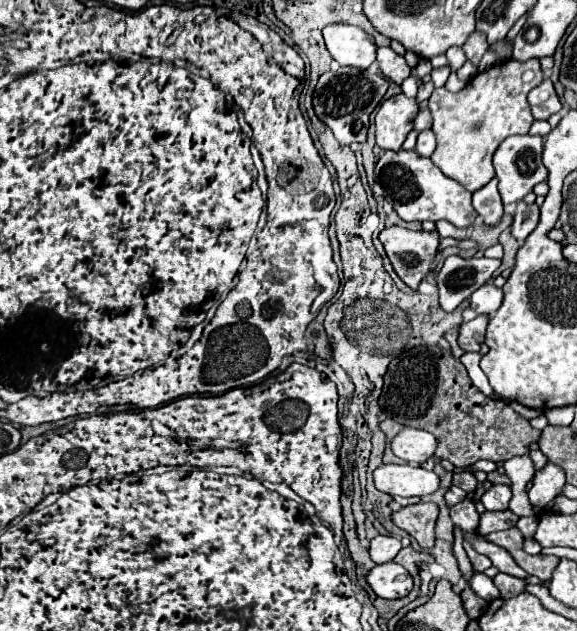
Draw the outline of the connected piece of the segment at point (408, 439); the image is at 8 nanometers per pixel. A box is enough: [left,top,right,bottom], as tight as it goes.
[391,428,437,462]

